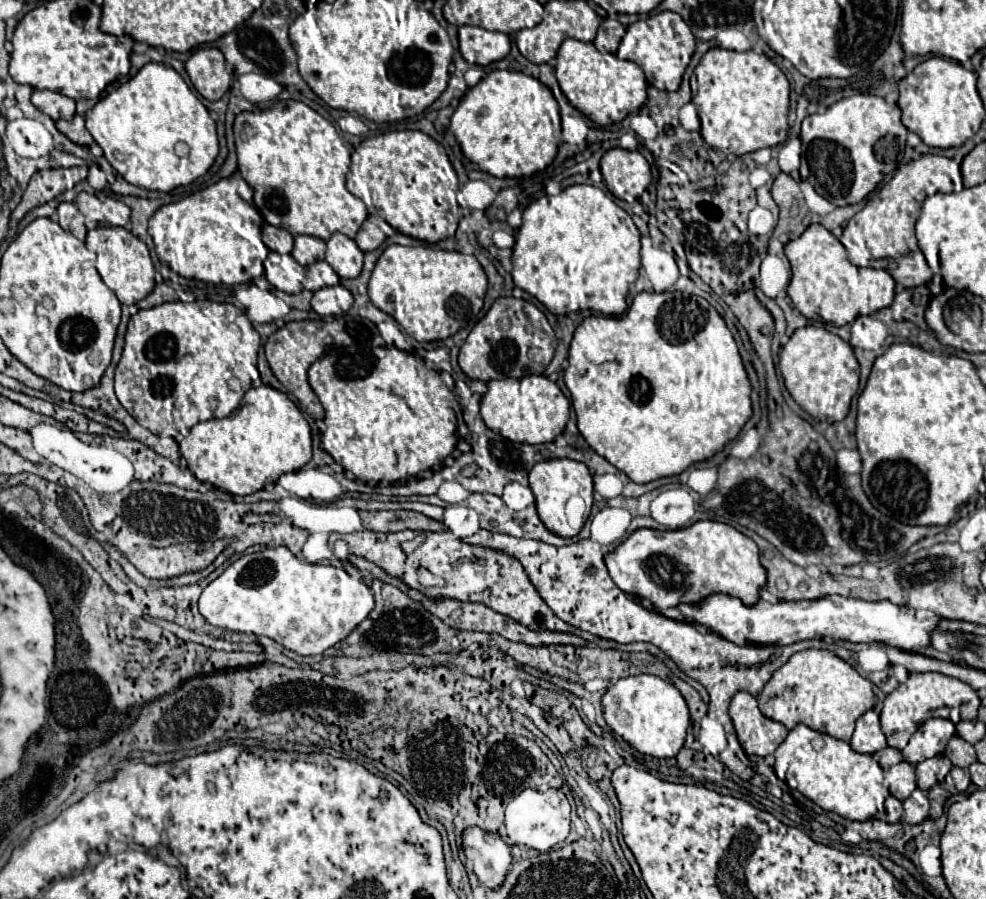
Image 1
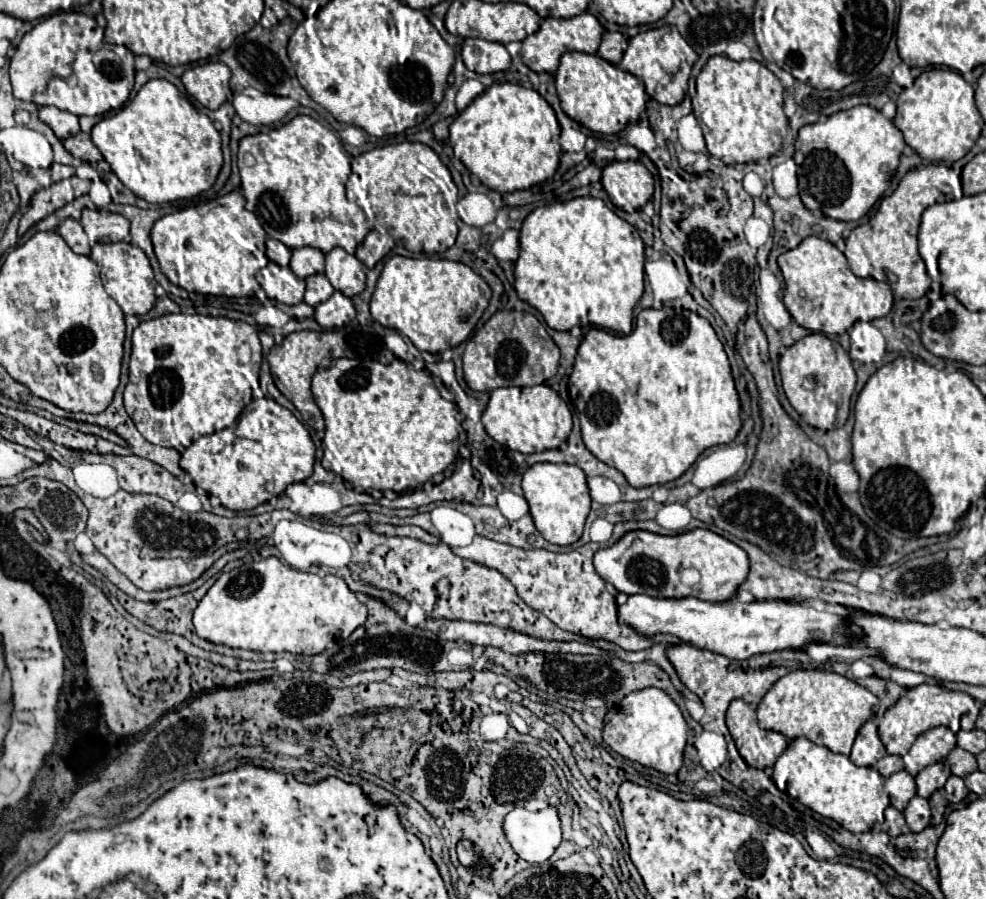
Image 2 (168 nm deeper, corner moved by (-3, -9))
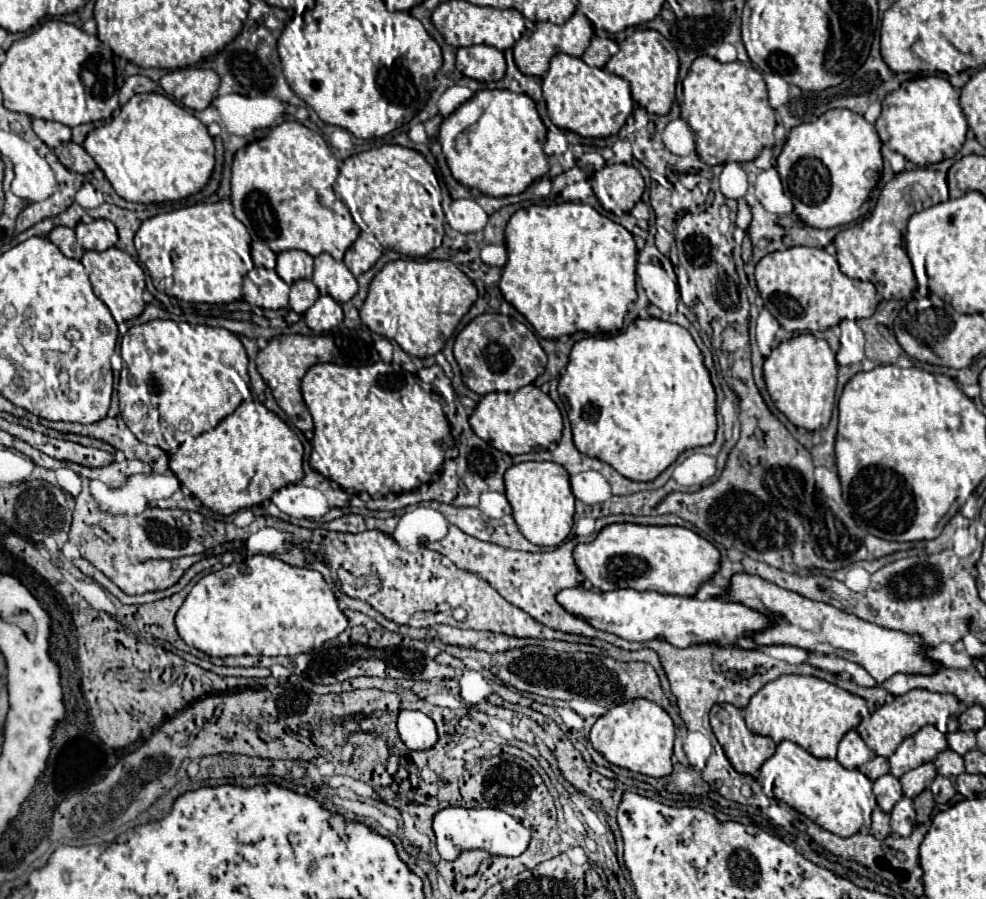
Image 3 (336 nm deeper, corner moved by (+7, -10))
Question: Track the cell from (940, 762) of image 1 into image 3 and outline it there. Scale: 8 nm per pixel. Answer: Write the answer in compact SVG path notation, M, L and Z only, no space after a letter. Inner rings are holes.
M926 762L926 764L922 764L922 766L918 766L918 768L910 770L910 772L906 772L906 774L900 778L900 782L902 782L904 794L906 794L908 798L914 798L914 796L918 796L922 790L926 790L926 788L932 784L934 778L936 778L936 768L934 768L932 762Z

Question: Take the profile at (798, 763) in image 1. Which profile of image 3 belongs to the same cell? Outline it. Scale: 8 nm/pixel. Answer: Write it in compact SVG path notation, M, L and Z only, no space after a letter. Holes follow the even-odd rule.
M780 742L776 748L776 754L770 756L762 768L758 782L762 784L762 790L768 798L778 798L798 810L800 814L808 816L812 822L822 826L824 830L836 834L836 836L852 836L863 826L870 826L871 814L876 808L876 798L872 794L872 782L860 772L860 770L846 770L838 760L820 760L808 754L804 748L800 748L794 742Z

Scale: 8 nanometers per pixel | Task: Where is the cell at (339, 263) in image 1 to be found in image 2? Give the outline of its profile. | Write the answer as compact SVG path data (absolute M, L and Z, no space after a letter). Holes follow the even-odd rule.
M340 247L326 255L326 277L330 279L332 287L342 291L346 297L358 295L366 285L364 265L356 259L356 255L350 255Z

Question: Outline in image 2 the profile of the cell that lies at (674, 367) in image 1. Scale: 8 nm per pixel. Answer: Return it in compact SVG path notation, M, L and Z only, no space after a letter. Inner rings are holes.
M672 307L642 309L628 335L608 333L596 327L590 329L578 347L568 377L568 391L588 451L618 469L638 489L678 479L700 453L716 445L732 443L742 429L742 405L724 345L710 321L694 311L686 311L684 315Z

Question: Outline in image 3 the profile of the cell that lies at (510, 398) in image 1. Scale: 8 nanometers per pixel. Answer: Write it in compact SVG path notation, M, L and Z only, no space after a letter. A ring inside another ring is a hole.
M530 384L514 394L510 392L486 394L478 402L474 414L470 416L470 426L476 436L490 442L496 450L514 456L538 448L548 448L552 442L558 442L562 436L562 414L548 394Z

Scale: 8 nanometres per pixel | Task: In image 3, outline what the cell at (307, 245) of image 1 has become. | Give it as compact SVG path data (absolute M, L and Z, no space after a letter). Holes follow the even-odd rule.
M300 250L280 252L276 270L278 270L278 276L286 284L292 284L302 278L310 278L312 276L312 256L306 252L300 252Z

